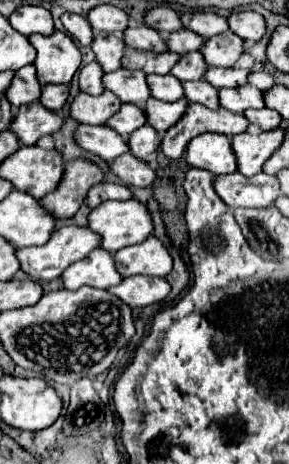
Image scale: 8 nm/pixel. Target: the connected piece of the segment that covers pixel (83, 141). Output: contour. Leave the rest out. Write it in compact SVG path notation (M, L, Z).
M79 126L75 132L75 138L81 148L101 156L103 160L115 160L117 156L129 152L127 138L113 132L113 128L107 126Z

